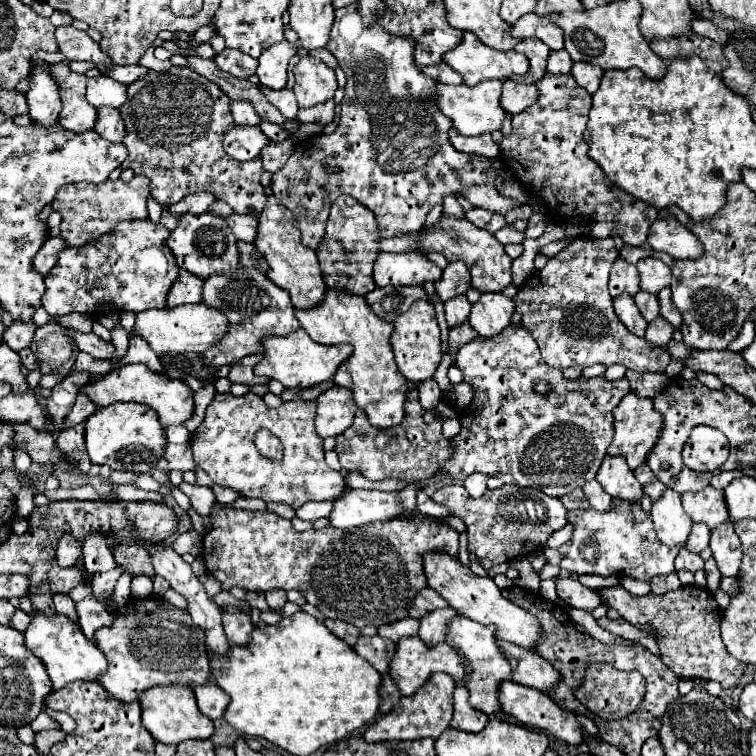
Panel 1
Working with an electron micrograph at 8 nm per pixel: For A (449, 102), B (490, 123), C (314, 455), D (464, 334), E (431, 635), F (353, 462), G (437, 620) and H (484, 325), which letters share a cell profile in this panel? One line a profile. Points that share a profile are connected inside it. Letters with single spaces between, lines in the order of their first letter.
A B
C
D
E G
F
H

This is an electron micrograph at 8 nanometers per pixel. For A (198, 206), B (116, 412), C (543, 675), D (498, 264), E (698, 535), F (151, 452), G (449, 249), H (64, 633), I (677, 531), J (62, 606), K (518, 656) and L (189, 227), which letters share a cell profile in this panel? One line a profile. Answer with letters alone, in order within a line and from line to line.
A
B F
C K
D G
E
H
I
J
L

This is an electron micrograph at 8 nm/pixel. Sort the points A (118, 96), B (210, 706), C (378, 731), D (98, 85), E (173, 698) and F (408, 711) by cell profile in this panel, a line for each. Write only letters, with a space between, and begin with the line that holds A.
A D
B
C F
E

